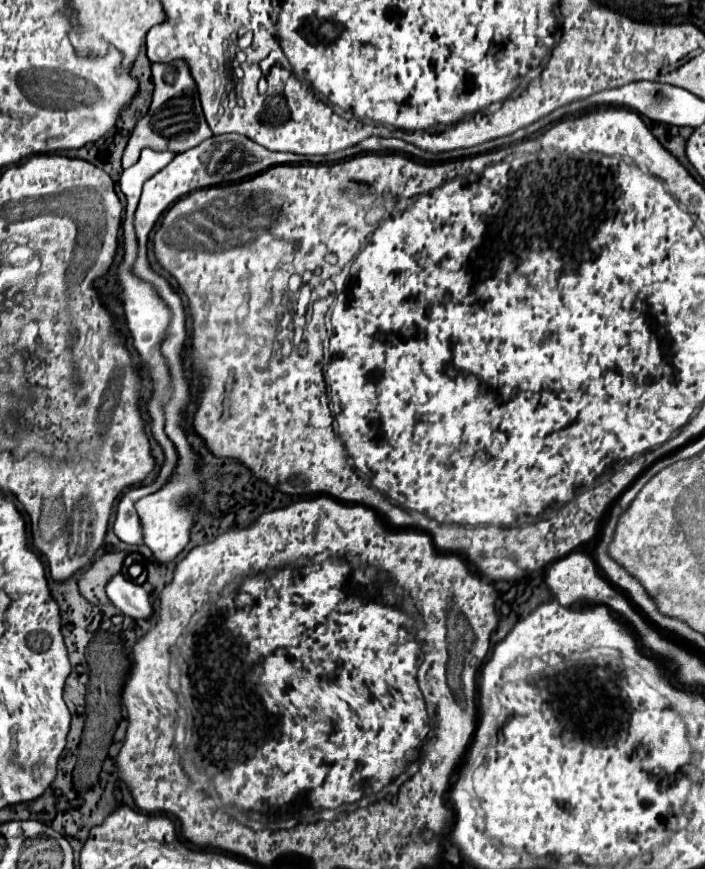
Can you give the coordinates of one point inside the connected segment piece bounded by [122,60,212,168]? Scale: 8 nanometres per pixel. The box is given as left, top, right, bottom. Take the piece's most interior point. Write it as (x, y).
(174, 121)

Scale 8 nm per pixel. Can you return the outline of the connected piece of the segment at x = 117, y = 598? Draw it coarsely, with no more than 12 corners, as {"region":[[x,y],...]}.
{"region":[[122,574],[108,580],[106,596],[122,614],[146,620],[154,614],[144,586]]}

